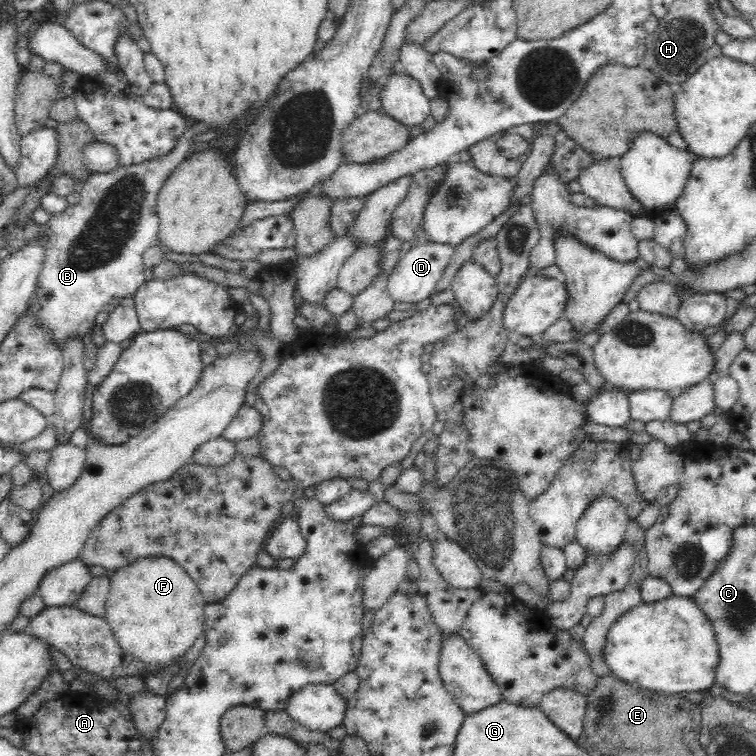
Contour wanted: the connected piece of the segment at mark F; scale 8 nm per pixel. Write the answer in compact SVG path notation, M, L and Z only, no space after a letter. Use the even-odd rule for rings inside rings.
M150 556L146 558L140 558L134 562L117 569L110 574L110 592L108 592L105 602L105 615L103 616L110 626L116 642L122 649L122 652L132 655L136 660L143 662L144 664L169 664L174 660L179 660L184 653L193 646L194 640L200 638L204 632L205 624L205 612L204 607L207 603L204 600L204 595L197 587L197 584L187 575L187 572L179 564L176 564L171 558L166 556Z

